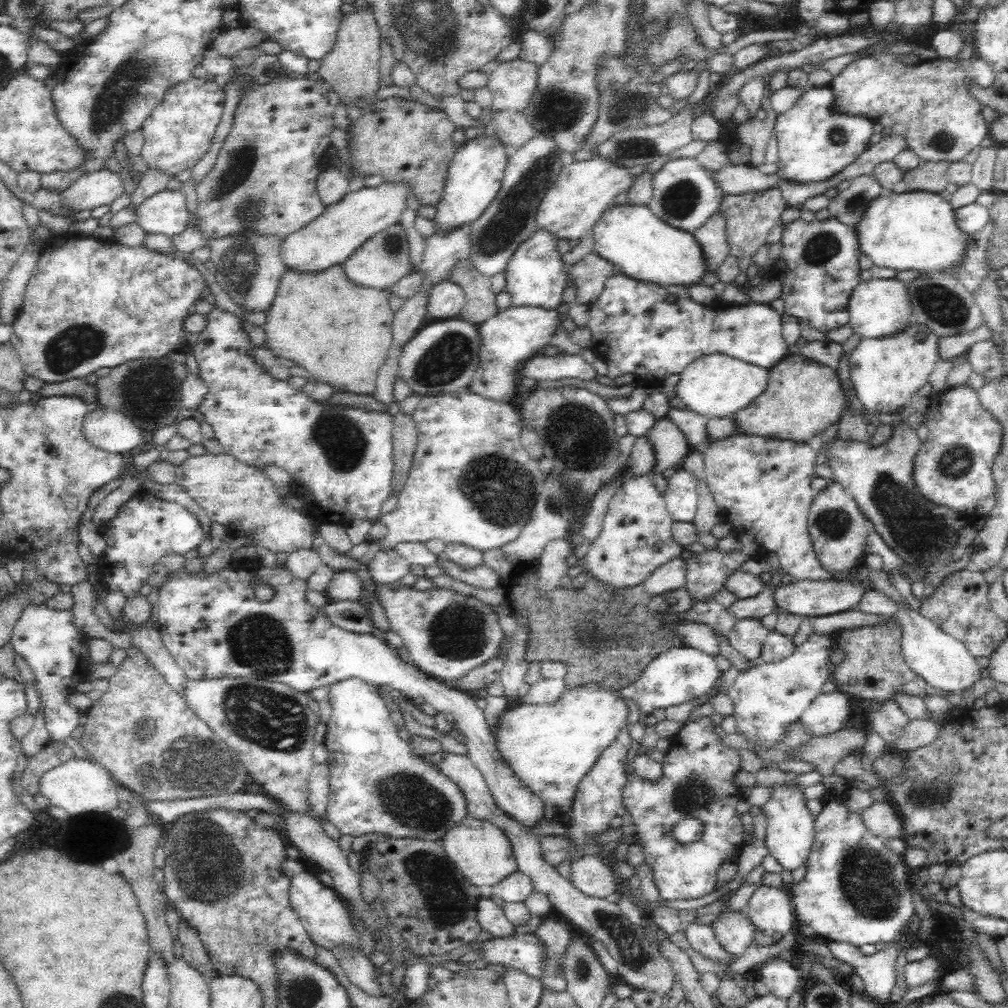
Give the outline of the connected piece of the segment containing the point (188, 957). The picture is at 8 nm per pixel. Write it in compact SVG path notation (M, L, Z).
M184 919L179 922L179 941L182 943L184 961L198 970L207 982L220 978L220 973L214 969L196 929L188 926Z

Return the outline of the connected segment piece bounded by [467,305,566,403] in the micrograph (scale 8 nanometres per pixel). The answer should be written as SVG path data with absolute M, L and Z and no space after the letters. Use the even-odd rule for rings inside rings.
M511 306L508 309L496 313L488 320L481 322L477 325L481 340L480 345L480 362L473 379L467 390L472 391L474 394L481 394L486 398L492 400L499 400L500 402L510 403L513 402L520 389L517 385L521 380L518 376L518 368L530 360L530 358L542 352L544 347L549 344L552 336L566 318L560 316L556 308L542 308L537 306Z

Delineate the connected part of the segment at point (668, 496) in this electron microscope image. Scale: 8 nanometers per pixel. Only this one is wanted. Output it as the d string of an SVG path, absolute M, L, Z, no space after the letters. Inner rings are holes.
M678 470L668 479L668 488L662 495L674 521L694 522L698 510L698 480L686 470Z

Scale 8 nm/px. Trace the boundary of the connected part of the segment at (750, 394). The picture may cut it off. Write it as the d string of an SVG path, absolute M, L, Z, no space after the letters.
M706 355L694 360L680 373L676 398L689 411L708 418L724 418L751 405L766 390L768 377L769 369L733 359L728 355Z

